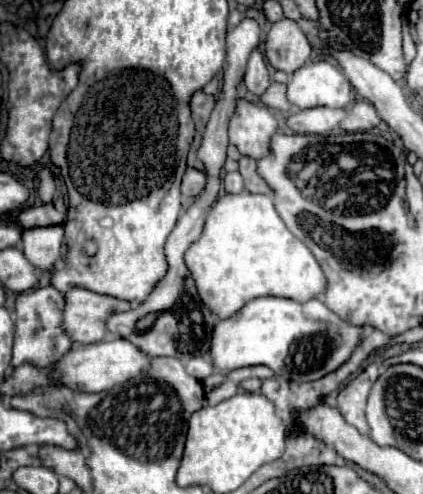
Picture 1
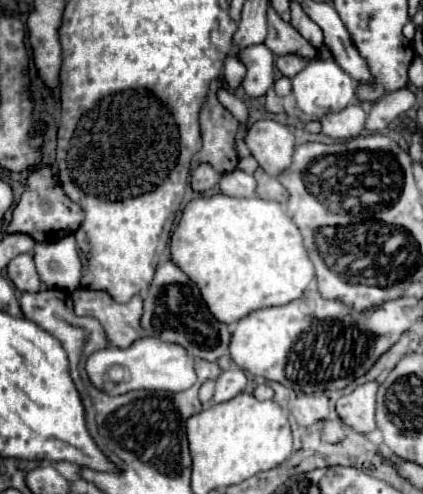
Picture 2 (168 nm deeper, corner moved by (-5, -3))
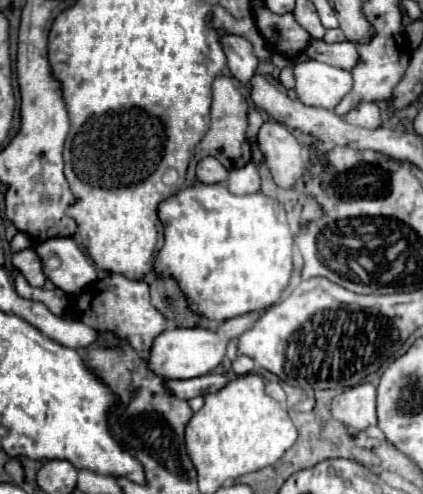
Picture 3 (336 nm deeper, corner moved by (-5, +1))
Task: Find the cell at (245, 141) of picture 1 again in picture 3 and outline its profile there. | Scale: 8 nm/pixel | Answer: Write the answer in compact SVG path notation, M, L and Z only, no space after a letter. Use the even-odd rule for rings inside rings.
M267 121L259 131L259 149L267 159L267 167L273 181L283 189L293 189L303 177L305 159L301 157L301 145L291 129L281 123Z

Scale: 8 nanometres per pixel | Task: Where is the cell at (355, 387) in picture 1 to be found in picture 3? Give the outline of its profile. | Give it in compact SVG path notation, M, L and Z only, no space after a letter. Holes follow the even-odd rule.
M361 383L361 385L345 389L341 395L333 399L331 415L337 421L357 431L363 431L369 425L375 425L377 423L375 387L371 383Z

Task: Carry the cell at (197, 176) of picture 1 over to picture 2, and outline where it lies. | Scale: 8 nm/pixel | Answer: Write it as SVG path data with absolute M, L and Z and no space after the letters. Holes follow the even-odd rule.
M199 165L191 177L191 187L195 193L203 193L203 191L209 191L213 185L217 185L219 179L221 175L215 173L211 165Z

